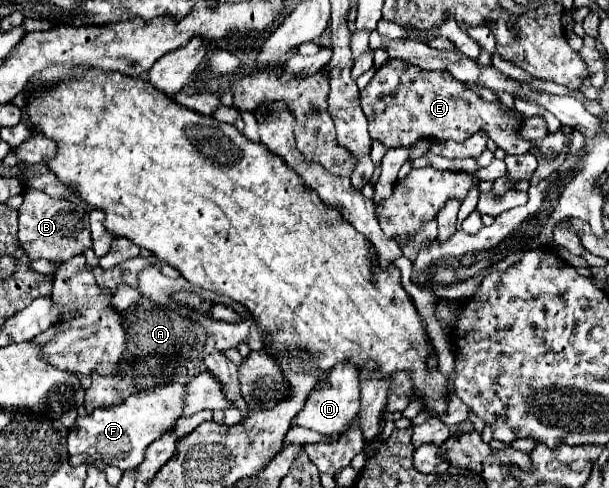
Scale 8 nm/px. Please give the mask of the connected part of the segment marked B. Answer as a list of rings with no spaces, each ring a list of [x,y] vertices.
[[[26,189],[24,203],[20,205],[20,229],[18,239],[22,249],[28,253],[30,259],[48,259],[54,263],[64,263],[74,255],[80,255],[84,249],[92,247],[90,237],[90,223],[88,213],[90,205],[82,199],[76,201],[56,201],[54,197],[46,195],[44,191]]]

